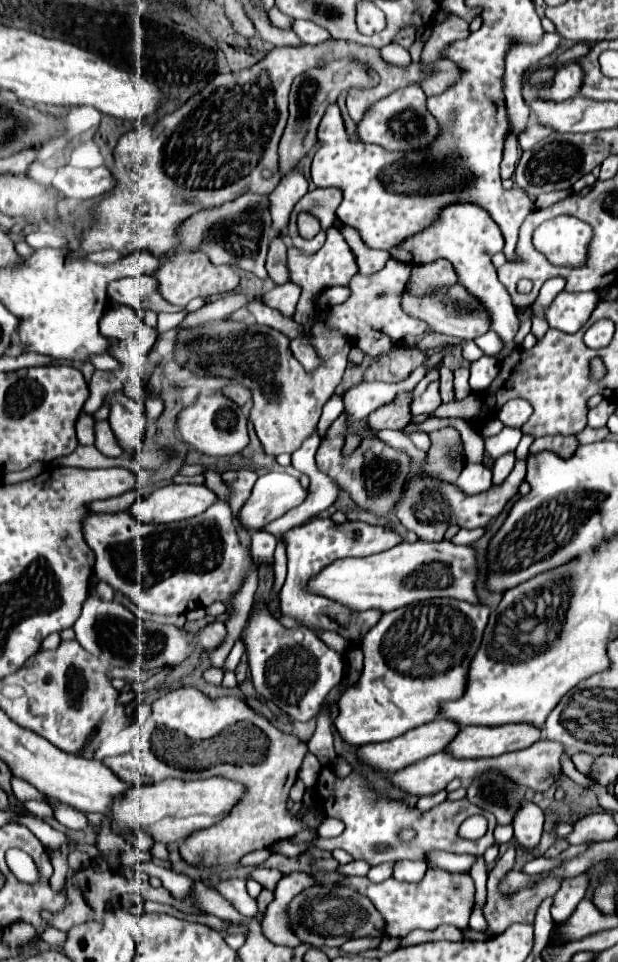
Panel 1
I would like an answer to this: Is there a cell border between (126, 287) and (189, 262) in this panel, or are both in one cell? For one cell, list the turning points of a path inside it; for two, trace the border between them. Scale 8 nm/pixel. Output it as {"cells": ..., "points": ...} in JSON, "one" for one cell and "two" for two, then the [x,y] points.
{"cells":"two","points":[[154,275],[156,281],[158,281],[158,289],[161,293],[161,296],[166,301],[169,301],[169,304],[177,305],[182,309]]}

